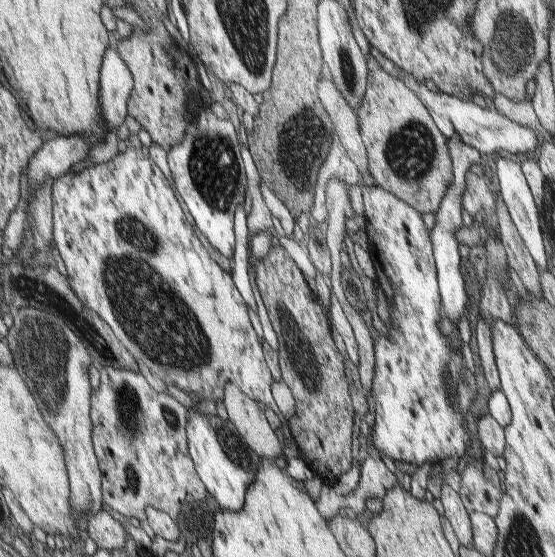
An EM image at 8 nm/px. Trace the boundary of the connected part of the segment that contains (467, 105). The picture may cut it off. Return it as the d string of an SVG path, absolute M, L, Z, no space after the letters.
M370 48L369 53L374 57L376 63L382 67L386 73L390 73L390 77L400 79L406 87L413 91L421 102L424 103L426 110L429 111L430 118L436 123L438 130L454 140L459 140L466 145L470 145L471 149L478 151L478 154L492 155L497 151L507 151L509 154L527 153L535 150L537 145L534 131L526 126L510 121L507 117L498 115L497 111L490 105L486 107L478 107L472 103L470 99L457 98L454 95L444 94L440 91L430 91L426 89L423 83L414 81L408 73L400 71L398 67L394 67L390 61L386 60L376 49Z

